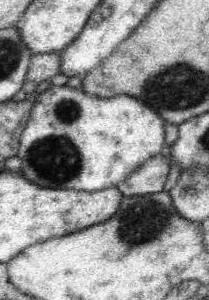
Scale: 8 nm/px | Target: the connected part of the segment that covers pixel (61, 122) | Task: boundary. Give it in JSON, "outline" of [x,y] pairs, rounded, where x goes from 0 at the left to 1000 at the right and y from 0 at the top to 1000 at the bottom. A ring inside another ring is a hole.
{"outline":[[[311,280],[287,290],[239,283],[177,320],[129,390],[129,417],[91,457],[77,517],[100,530],[91,573],[196,623],[416,640],[555,623],[684,540],[761,513],[785,483],[789,407],[722,357],[617,317],[469,330],[411,317],[378,290],[340,297]]]}

